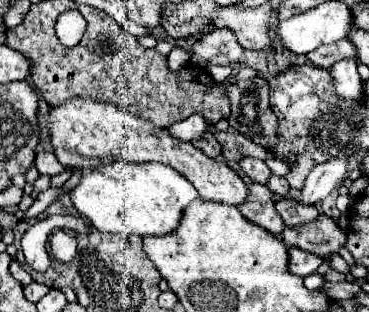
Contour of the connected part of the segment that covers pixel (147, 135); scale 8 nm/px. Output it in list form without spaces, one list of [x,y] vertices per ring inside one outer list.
[[[69,98],[59,106],[53,106],[47,114],[47,130],[51,134],[51,146],[57,160],[69,168],[95,168],[97,164],[109,164],[111,160],[131,160],[131,162],[163,162],[175,168],[179,174],[191,180],[197,188],[199,198],[213,200],[221,204],[241,204],[247,196],[247,184],[229,168],[225,162],[217,162],[197,150],[191,142],[177,140],[169,136],[167,130],[153,126],[151,122],[127,114],[115,104],[95,102],[89,98]]]

